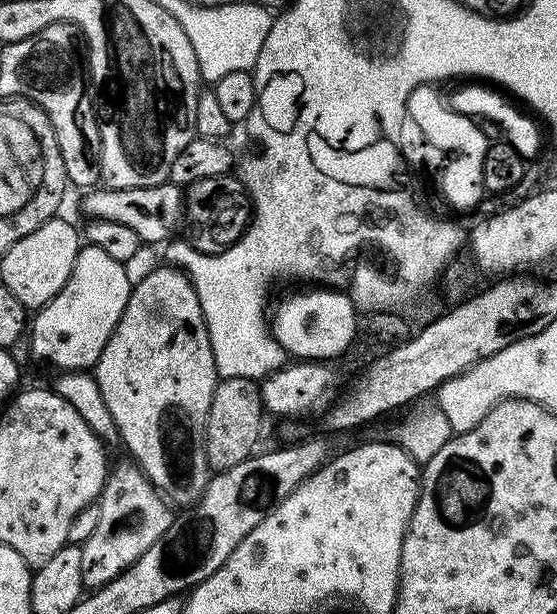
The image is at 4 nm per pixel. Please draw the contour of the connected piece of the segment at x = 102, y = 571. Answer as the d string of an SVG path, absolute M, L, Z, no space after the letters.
M135 461L120 462L111 467L108 479L104 481L104 487L98 499L100 506L98 524L90 538L80 546L82 552L82 580L89 591L99 590L100 587L110 584L123 570L129 570L142 556L142 552L148 551L153 544L158 544L161 536L174 525L173 507L167 498L154 488L154 484L144 471L136 465Z

